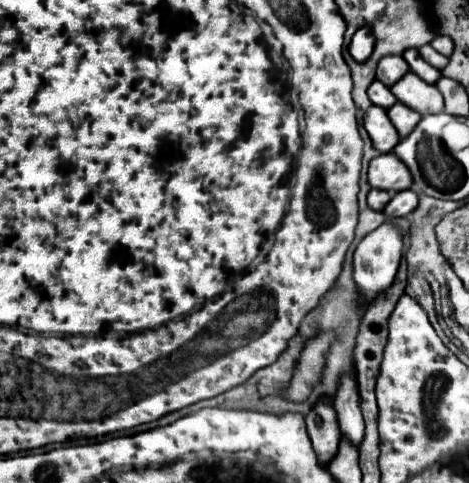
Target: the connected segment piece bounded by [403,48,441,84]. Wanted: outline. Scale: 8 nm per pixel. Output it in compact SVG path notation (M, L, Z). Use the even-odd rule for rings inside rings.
M409 48L409 50L405 50L405 54L403 54L403 58L407 60L407 64L409 64L409 68L411 68L411 72L415 72L419 78L423 78L425 82L437 82L437 78L441 76L441 72L437 70L437 68L433 68L431 64L427 64L421 56L419 56L419 52L415 50L415 48Z

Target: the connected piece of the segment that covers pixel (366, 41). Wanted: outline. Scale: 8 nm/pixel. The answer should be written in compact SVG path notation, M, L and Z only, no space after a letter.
M363 26L353 34L353 40L349 44L349 54L357 62L365 62L371 56L373 48L375 48L375 36L371 34L369 26Z

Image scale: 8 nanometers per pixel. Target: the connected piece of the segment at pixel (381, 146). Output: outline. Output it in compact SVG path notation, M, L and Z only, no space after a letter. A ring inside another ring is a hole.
M371 106L363 118L363 126L369 132L373 146L379 152L391 152L397 146L399 134L395 134L395 126L391 124L385 108ZM395 136L397 136L397 140L395 140Z

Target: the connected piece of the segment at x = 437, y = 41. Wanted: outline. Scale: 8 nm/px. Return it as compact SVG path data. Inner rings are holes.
M435 36L435 38L431 40L431 46L433 46L437 52L445 54L445 56L449 56L449 54L453 52L453 40L451 40L449 36Z

